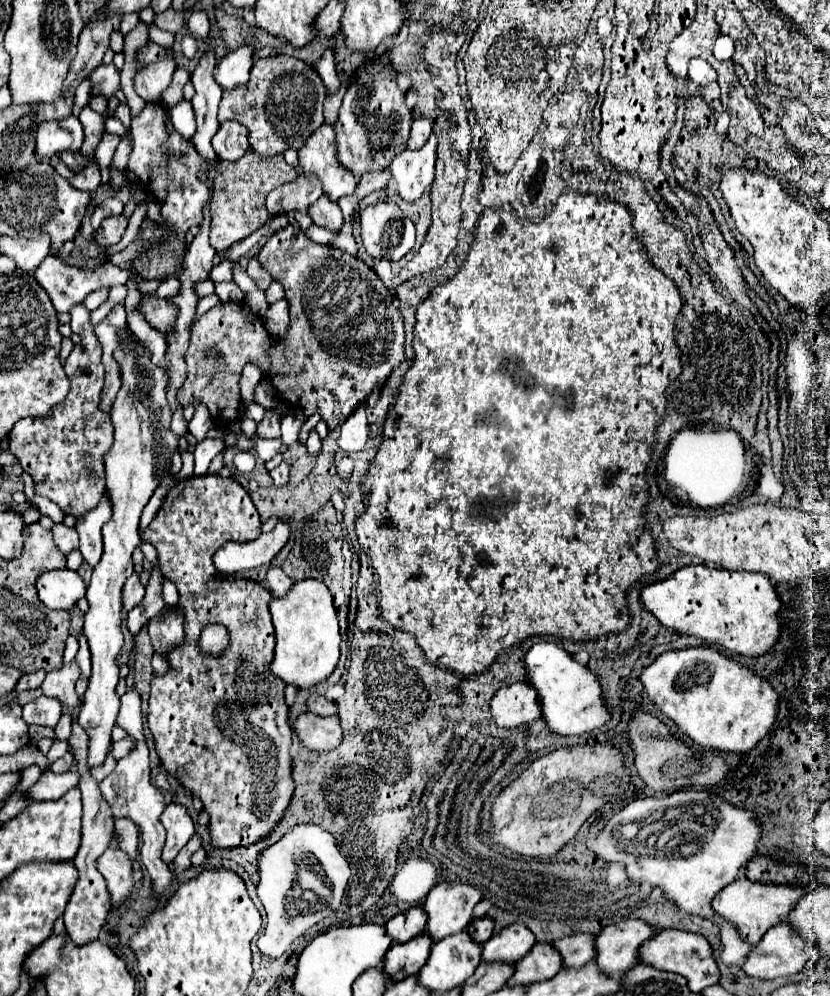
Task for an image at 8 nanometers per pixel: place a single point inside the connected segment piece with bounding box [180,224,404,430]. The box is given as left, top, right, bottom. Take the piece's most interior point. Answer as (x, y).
(346, 335)

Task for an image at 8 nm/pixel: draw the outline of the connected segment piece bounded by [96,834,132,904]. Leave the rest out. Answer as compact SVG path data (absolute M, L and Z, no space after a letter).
M113 834L108 850L96 862L98 872L108 882L108 892L112 896L112 904L120 904L130 896L132 890L132 864L128 856L118 848L118 839Z

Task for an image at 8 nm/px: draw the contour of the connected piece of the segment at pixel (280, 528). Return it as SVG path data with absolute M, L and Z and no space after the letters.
M278 520L270 534L262 534L252 542L226 542L214 554L216 572L222 576L234 576L262 564L268 564L288 540L288 522Z

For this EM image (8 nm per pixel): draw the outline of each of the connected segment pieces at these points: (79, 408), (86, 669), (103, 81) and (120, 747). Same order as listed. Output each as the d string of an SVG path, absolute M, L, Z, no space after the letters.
M74 306L70 310L70 326L72 332L82 336L82 342L78 346L74 346L74 350L70 352L64 370L74 372L74 374L66 374L70 380L70 394L66 396L66 400L56 406L56 410L52 410L52 414L48 418L24 418L20 422L16 422L16 426L12 428L10 436L8 436L8 450L10 454L22 464L24 472L28 472L34 478L36 484L36 494L38 496L46 496L52 502L56 502L66 514L72 514L74 518L84 516L88 510L92 510L102 494L104 494L104 454L110 450L112 446L112 422L110 416L98 410L98 402L100 402L100 390L104 386L104 366L100 362L100 344L92 332L90 326L90 312L86 306Z
M80 632L80 636L78 636L78 644L80 644L80 648L78 648L78 654L76 654L76 658L74 658L74 662L80 666L80 674L82 674L82 678L90 678L90 650L88 650L88 644L86 644L86 638L84 638L84 634Z
M100 64L92 74L90 80L90 96L104 96L110 100L116 90L120 90L120 70L114 64Z
M122 738L120 742L112 742L112 754L114 754L114 760L124 758L124 756L130 752L130 750L128 750L130 746L132 746L132 742L130 742L128 738Z

